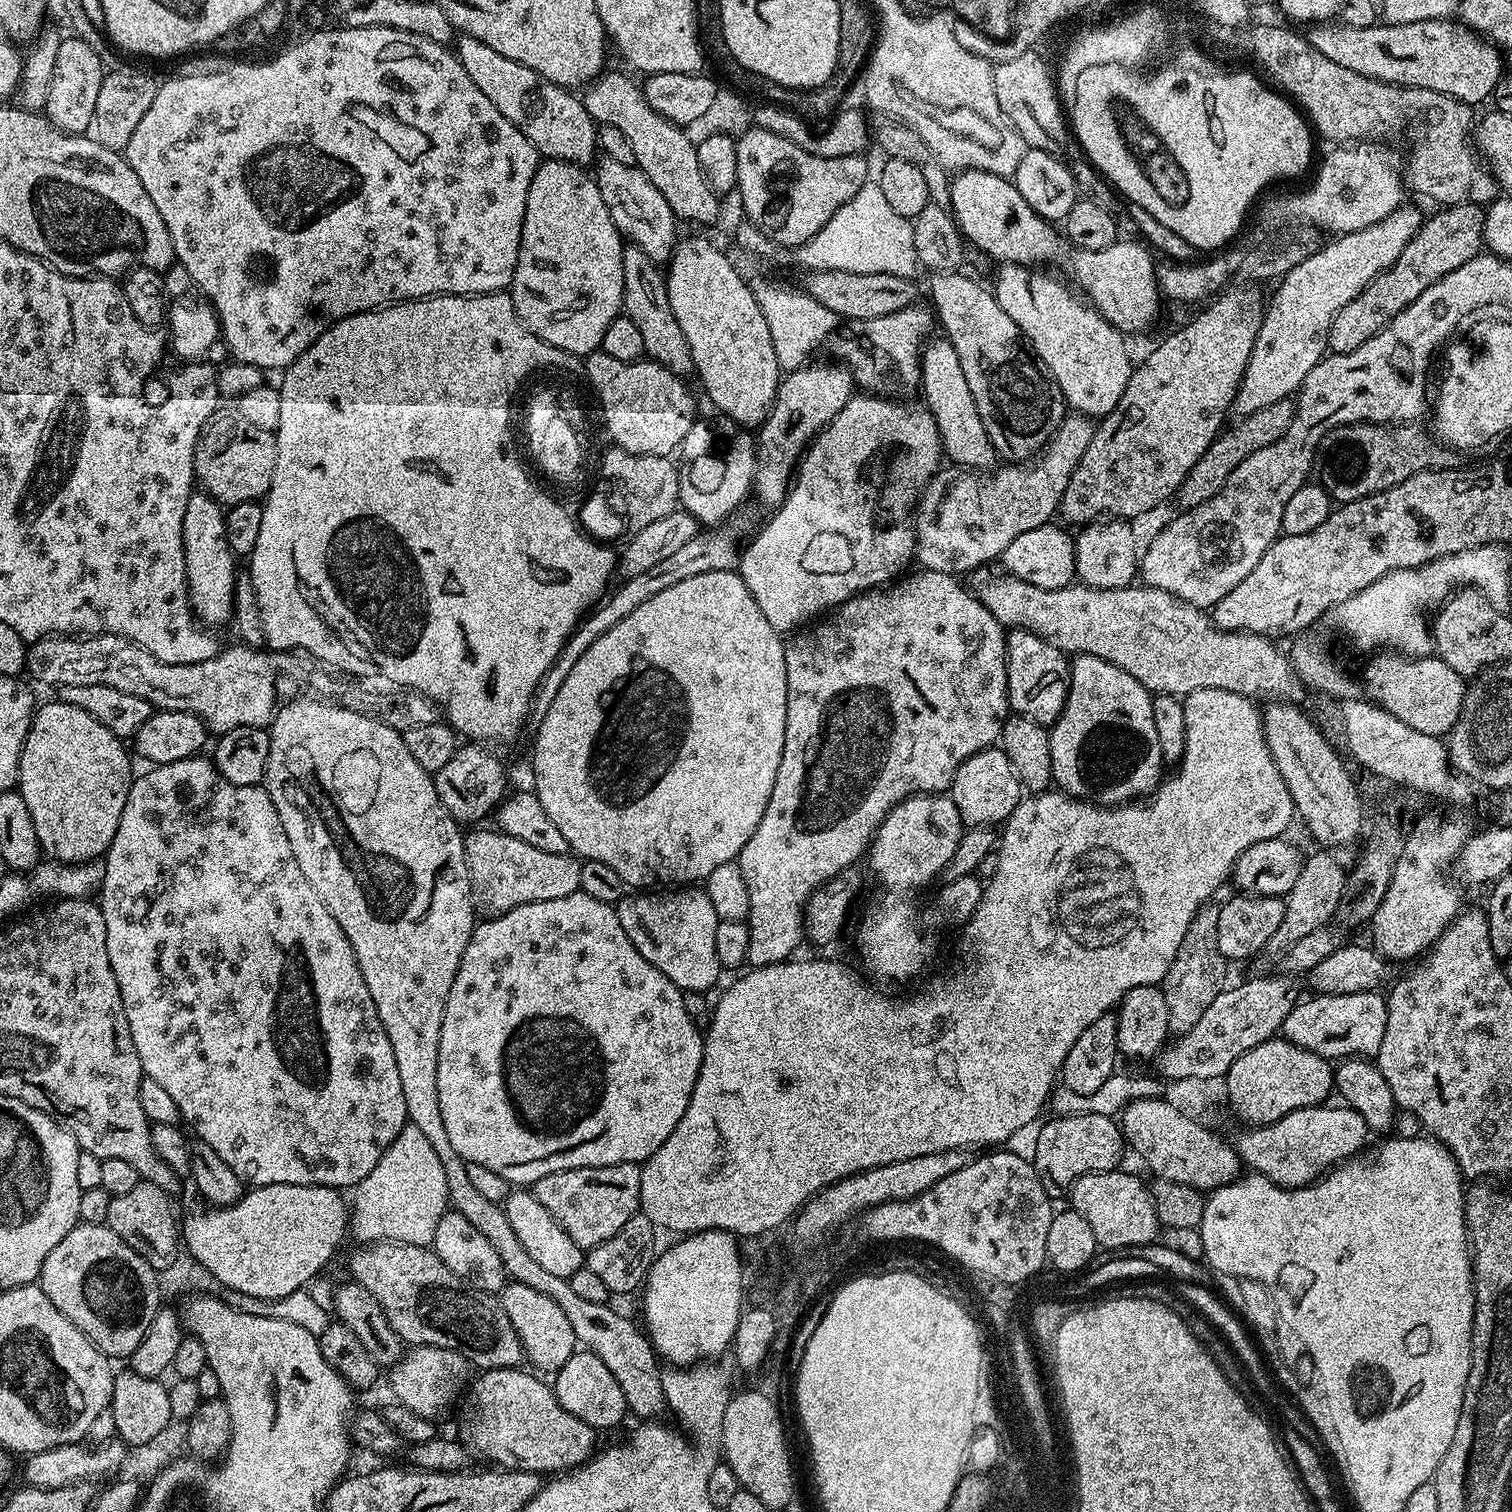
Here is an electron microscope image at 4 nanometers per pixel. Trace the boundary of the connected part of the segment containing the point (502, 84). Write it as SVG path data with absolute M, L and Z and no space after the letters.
M461 35L455 41L454 55L466 74L470 74L470 82L474 82L474 86L478 86L478 90L482 90L494 106L498 106L499 112L518 126L518 130L522 130L541 157L581 166L591 165L597 159L598 125L579 95L567 88L559 88L549 80L541 80L538 73L530 70L530 66L522 66L522 62L506 58L498 54L498 50L490 50L490 46L478 42L478 38Z

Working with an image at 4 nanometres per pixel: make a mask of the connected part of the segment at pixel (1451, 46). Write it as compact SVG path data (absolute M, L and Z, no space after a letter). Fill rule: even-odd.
M1452 18L1415 20L1405 24L1378 22L1373 28L1355 28L1343 22L1321 22L1309 27L1306 35L1310 46L1314 46L1318 54L1326 54L1330 62L1338 62L1338 66L1346 66L1346 70L1354 70L1363 76L1381 80L1383 84L1399 84L1401 88L1441 92L1444 96L1453 96L1454 99L1461 100L1463 104L1479 106L1484 99L1487 101L1502 75L1501 49Z

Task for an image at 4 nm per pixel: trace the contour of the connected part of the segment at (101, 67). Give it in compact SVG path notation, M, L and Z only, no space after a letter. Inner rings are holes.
M65 35L54 57L54 78L50 78L50 94L46 94L42 112L54 128L65 134L84 134L92 127L98 90L104 81L106 65L100 61L96 48L80 36Z

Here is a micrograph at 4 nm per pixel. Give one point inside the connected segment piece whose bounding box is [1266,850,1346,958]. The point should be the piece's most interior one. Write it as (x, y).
(1318, 893)

